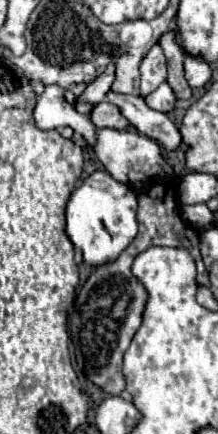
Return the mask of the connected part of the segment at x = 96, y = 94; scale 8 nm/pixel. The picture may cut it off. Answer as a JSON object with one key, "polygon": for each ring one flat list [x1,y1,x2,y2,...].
{"polygon":[[108,65,106,71,104,71,96,81,92,81,92,83,86,87,86,91,82,93,80,99,86,101,86,103,92,103,92,105,106,101,106,93,110,91,114,79,116,79,116,65]]}

